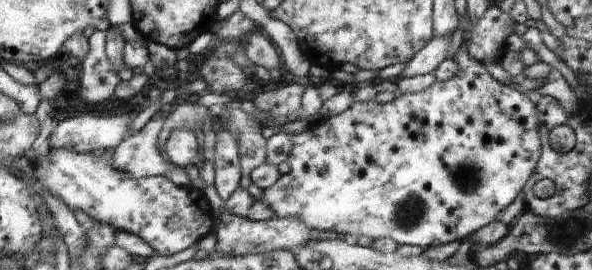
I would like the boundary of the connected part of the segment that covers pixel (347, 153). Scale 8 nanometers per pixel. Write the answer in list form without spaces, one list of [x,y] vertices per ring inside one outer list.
[[[462,39],[454,57],[457,62],[457,73],[447,81],[437,80],[421,93],[402,93],[401,97],[394,98],[387,103],[377,103],[375,100],[365,103],[354,101],[349,109],[339,115],[318,121],[303,132],[287,133],[291,137],[289,141],[293,145],[291,145],[284,172],[269,189],[254,190],[255,201],[269,205],[275,216],[281,219],[300,219],[309,229],[334,233],[336,237],[346,241],[353,241],[363,235],[373,240],[377,238],[393,239],[399,245],[436,247],[450,241],[463,241],[478,232],[483,228],[483,225],[494,223],[497,215],[517,199],[523,185],[527,183],[527,179],[535,171],[535,165],[541,155],[541,140],[539,133],[537,133],[539,117],[537,117],[537,107],[529,101],[529,95],[525,97],[517,89],[494,79],[477,58],[467,53],[465,45],[467,45],[467,41]]]

